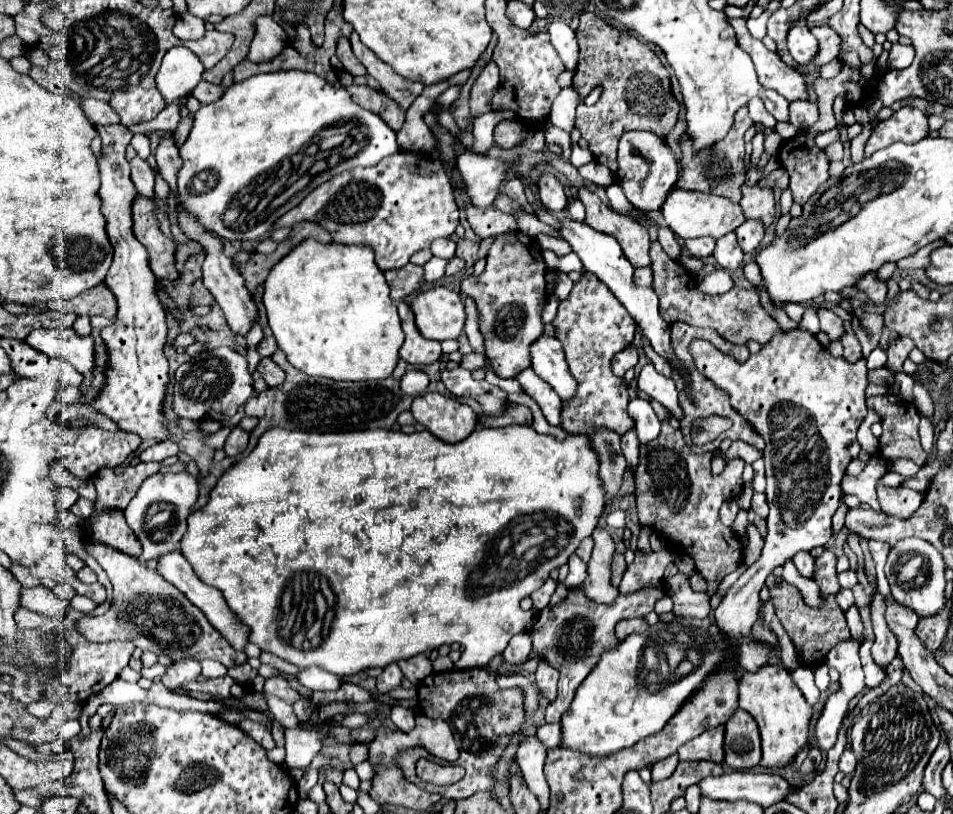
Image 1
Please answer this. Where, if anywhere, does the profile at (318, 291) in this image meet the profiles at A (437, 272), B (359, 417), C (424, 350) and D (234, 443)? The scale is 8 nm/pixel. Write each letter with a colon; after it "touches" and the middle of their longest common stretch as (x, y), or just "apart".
A: apart
B: touches (332, 379)
C: touches (401, 329)
D: apart

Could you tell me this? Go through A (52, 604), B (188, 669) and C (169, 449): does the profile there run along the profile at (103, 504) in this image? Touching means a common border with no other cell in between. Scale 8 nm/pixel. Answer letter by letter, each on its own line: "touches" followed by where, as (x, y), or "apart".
A: apart
B: apart
C: touches (149, 461)

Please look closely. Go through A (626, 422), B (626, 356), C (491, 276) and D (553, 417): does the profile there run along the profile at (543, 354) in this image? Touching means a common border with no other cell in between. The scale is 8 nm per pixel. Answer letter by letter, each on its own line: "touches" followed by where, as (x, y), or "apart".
A: touches (567, 367)
B: apart
C: touches (529, 348)
D: touches (546, 382)

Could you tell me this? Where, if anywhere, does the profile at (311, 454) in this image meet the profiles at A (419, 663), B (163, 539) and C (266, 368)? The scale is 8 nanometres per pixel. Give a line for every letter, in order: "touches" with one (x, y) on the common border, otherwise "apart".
A: touches (410, 657)
B: touches (186, 528)
C: apart

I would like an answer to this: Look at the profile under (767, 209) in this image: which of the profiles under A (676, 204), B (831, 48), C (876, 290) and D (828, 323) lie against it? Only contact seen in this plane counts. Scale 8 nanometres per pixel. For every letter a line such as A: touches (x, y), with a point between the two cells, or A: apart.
A: touches (742, 210)
B: apart
C: apart
D: apart

